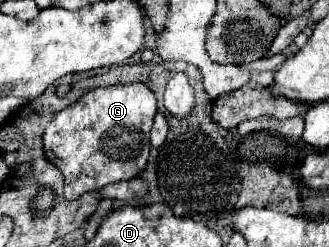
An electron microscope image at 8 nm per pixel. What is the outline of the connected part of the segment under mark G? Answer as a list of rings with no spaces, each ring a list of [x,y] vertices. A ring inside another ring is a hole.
[[[129,83],[129,85],[93,89],[85,93],[77,103],[57,113],[45,129],[43,143],[45,143],[45,157],[53,165],[57,165],[65,175],[65,193],[63,193],[65,199],[73,201],[73,199],[79,199],[87,191],[95,191],[109,183],[137,177],[147,165],[147,157],[151,149],[149,131],[151,131],[155,113],[157,113],[157,101],[145,83]]]

